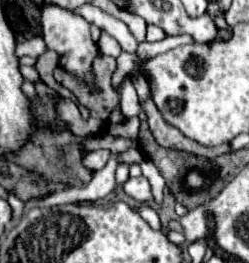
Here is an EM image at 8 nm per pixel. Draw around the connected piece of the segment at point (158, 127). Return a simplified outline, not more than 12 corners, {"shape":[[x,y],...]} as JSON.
{"shape":[[152,95],[146,99],[150,131],[160,147],[178,149],[202,157],[218,157],[230,151],[230,143],[220,147],[188,139],[168,125]]}

